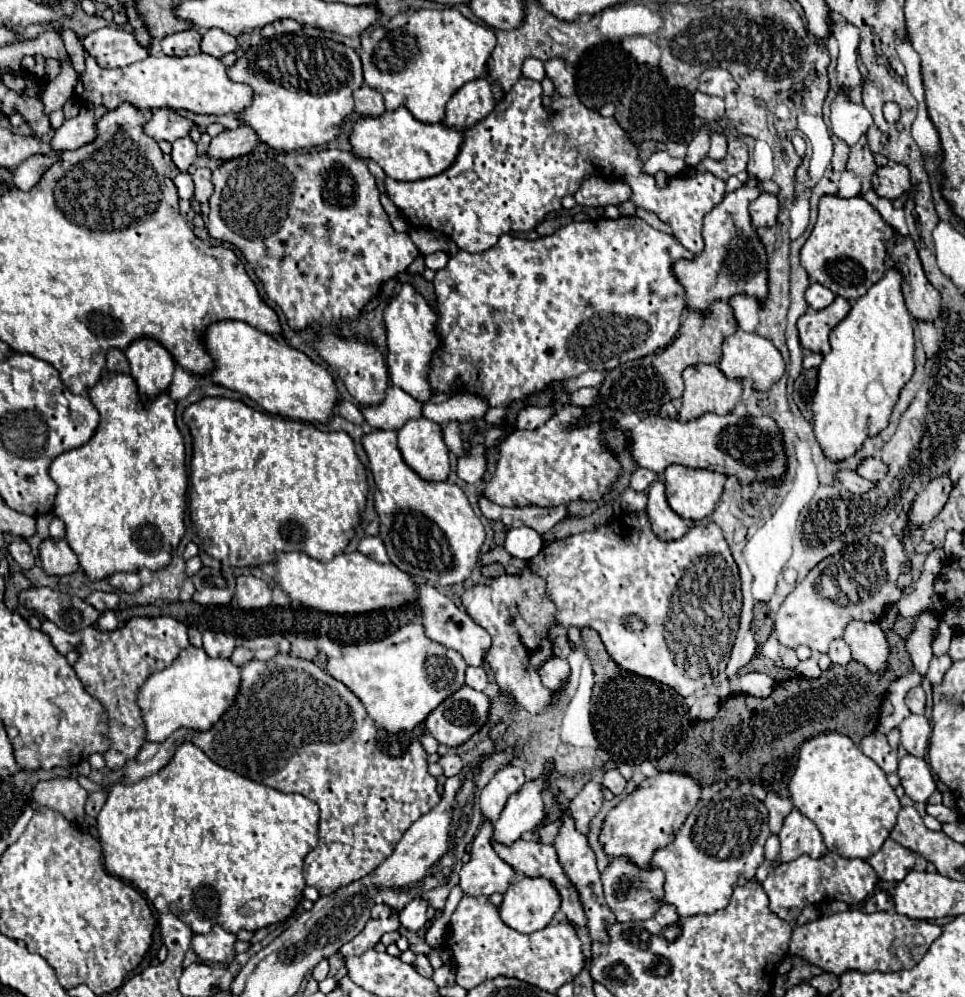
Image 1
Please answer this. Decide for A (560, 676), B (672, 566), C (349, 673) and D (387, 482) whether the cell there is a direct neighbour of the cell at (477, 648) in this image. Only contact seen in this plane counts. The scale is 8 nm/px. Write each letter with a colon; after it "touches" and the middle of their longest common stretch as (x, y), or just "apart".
A: apart
B: apart
C: touches (441, 643)
D: touches (430, 583)

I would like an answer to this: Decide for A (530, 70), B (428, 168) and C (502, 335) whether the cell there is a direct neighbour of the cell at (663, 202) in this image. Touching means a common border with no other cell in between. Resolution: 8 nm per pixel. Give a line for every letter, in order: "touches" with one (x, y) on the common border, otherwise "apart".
A: touches (531, 79)
B: touches (431, 175)
C: touches (485, 249)

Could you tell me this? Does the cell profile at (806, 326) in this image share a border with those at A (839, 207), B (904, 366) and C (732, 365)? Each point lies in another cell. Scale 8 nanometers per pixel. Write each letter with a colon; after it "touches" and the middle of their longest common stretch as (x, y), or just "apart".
A: touches (842, 297)
B: touches (835, 327)
C: apart

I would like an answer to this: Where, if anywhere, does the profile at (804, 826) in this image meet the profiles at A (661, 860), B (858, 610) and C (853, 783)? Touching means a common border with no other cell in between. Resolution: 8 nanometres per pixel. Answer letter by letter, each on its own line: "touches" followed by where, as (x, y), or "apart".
A: touches (758, 867)
B: apart
C: touches (814, 825)

